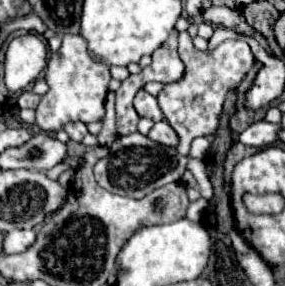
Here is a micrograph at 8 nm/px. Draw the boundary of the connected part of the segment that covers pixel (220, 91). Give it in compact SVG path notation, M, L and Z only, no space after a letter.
M188 31L180 33L178 37L178 55L186 67L184 77L178 83L168 83L162 87L158 93L158 105L164 113L164 119L178 135L176 151L180 155L188 155L190 143L196 137L210 137L216 133L226 95L242 83L248 69L254 65L254 55L246 41L224 41L214 51L198 51L192 45Z

